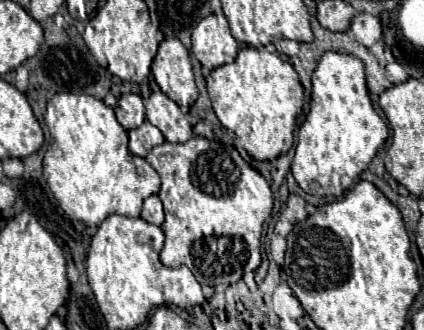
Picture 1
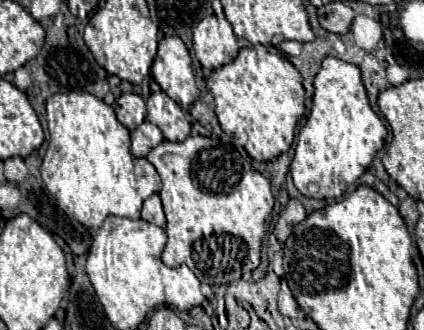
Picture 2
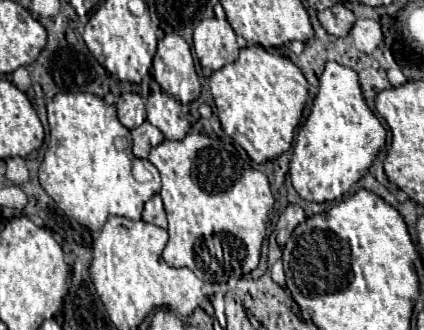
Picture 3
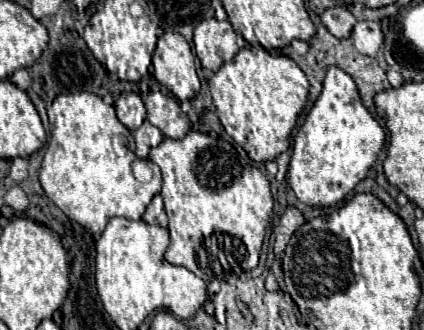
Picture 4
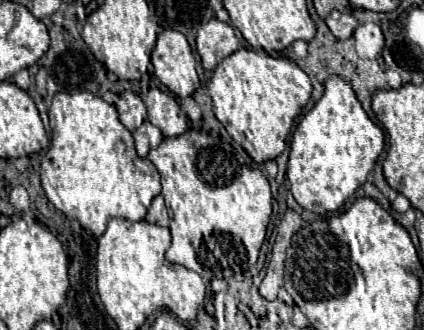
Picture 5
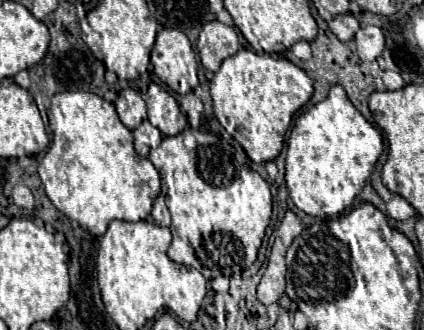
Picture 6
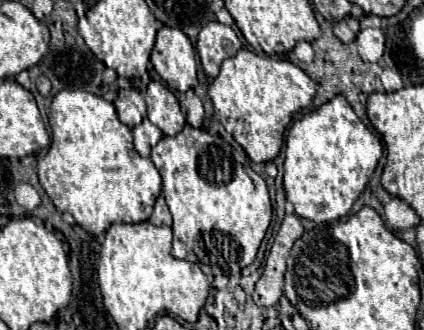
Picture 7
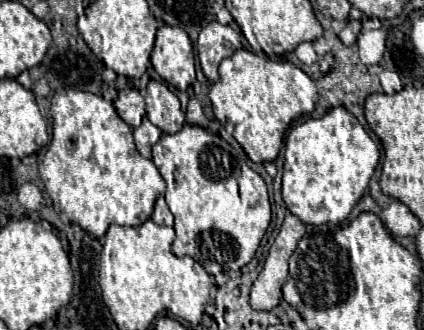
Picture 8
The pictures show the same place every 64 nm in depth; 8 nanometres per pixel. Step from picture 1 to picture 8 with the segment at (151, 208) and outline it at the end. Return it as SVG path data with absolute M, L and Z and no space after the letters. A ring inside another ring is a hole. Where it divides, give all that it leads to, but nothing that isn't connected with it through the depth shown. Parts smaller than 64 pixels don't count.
M160 196L156 200L156 208L154 208L154 214L152 214L152 222L162 224L162 226L172 226L172 214L168 210L168 204L164 202L164 196Z

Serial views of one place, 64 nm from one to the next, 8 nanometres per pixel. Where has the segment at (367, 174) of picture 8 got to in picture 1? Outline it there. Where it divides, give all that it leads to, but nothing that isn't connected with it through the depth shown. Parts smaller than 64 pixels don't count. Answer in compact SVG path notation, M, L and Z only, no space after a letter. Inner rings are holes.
M328 50L312 72L312 100L304 124L298 128L292 174L300 188L314 196L344 196L388 138L388 126L376 114L360 58Z

